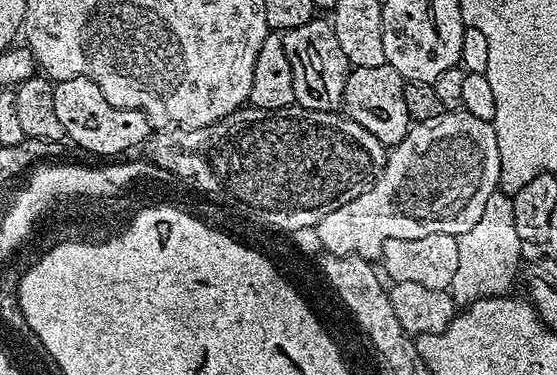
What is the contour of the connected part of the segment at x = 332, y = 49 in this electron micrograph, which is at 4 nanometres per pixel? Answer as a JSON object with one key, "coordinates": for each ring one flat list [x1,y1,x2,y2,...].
{"coordinates":[[313,18,306,26,296,26,283,33,286,58,290,58,290,70,294,74,294,98,299,107,311,112,340,112,350,65,331,23,320,19]]}

